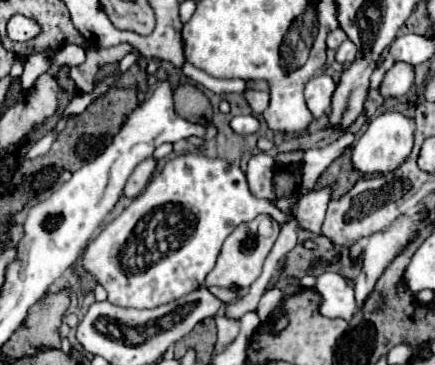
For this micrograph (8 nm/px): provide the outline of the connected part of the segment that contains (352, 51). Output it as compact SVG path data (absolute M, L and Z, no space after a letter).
M345 40L345 42L339 46L335 58L337 58L337 62L341 62L341 64L351 64L355 56L357 56L357 48L355 48L355 44L353 44L351 40Z

